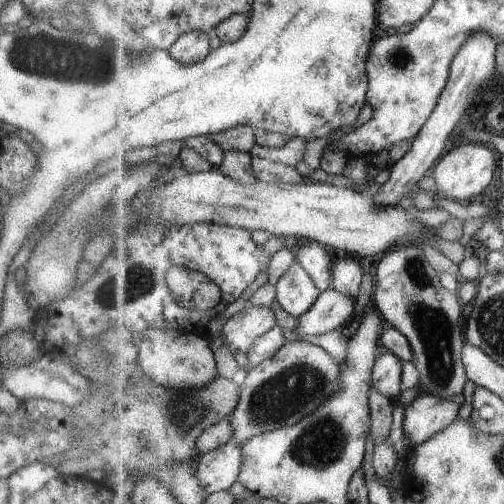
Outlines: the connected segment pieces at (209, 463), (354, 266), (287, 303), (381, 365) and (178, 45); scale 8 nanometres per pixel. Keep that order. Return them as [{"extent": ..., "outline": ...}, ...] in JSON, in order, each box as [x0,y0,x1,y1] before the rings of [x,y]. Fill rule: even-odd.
[{"extent":[194,441,244,497],"outline":[[[229,441],[194,461],[196,476],[201,481],[206,497],[229,490],[238,481],[241,465],[244,464],[242,448],[234,441]]]},{"extent":[331,252,363,300],"outline":[[[335,252],[331,288],[339,289],[356,300],[360,295],[363,277],[363,266],[359,264],[356,256]]]},{"extent":[276,260,320,318],"outline":[[[297,260],[276,284],[276,300],[295,318],[303,316],[320,297],[317,285]]]},{"extent":[372,349,403,401],"outline":[[[385,349],[372,370],[372,386],[392,401],[402,392],[403,361],[394,352]]]},{"extent":[170,31,212,65],"outline":[[[203,31],[188,32],[170,48],[170,53],[179,62],[189,65],[203,62],[212,53],[211,36]]]}]

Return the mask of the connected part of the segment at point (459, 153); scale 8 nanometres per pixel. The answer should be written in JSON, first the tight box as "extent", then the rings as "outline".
{"extent":[432,142,499,200],"outline":[[[485,142],[479,143],[460,143],[447,154],[444,154],[435,165],[432,177],[435,179],[439,195],[453,200],[471,200],[479,196],[495,178],[495,171],[499,158],[496,151]]]}

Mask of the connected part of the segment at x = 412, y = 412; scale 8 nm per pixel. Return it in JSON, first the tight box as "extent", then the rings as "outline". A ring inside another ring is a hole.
{"extent":[404,392,459,451],"outline":[[[425,392],[405,409],[404,431],[413,451],[419,445],[436,437],[457,421],[459,407],[455,401]]]}

